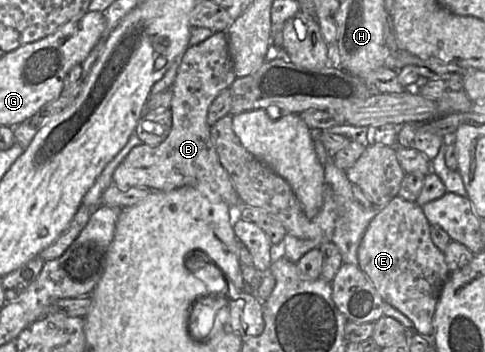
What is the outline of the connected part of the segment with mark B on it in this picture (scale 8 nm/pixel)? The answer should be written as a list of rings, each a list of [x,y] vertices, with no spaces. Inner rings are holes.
[[[225,32],[214,33],[198,45],[189,46],[183,53],[171,87],[173,122],[168,137],[158,146],[141,144],[134,147],[115,169],[112,183],[121,190],[141,187],[151,191],[170,191],[192,186],[206,195],[218,195],[231,208],[240,208],[243,204],[220,162],[207,123],[211,104],[236,78]]]

